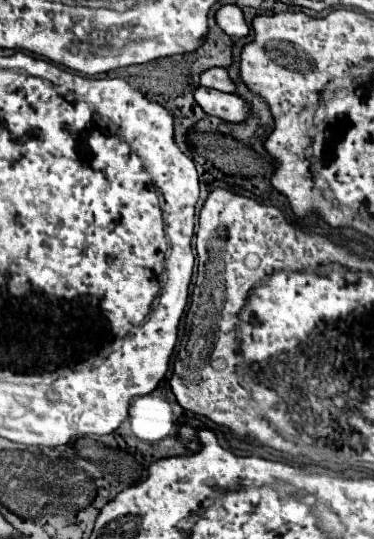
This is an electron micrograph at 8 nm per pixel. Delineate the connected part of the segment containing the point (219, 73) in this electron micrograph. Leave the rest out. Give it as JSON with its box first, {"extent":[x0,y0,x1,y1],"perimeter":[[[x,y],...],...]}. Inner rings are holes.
{"extent":[200,67,236,93],"perimeter":[[[214,67],[202,73],[200,77],[200,85],[208,87],[208,89],[216,89],[216,91],[224,91],[224,93],[234,93],[236,85],[234,81],[228,77],[228,71],[222,67]]]}

